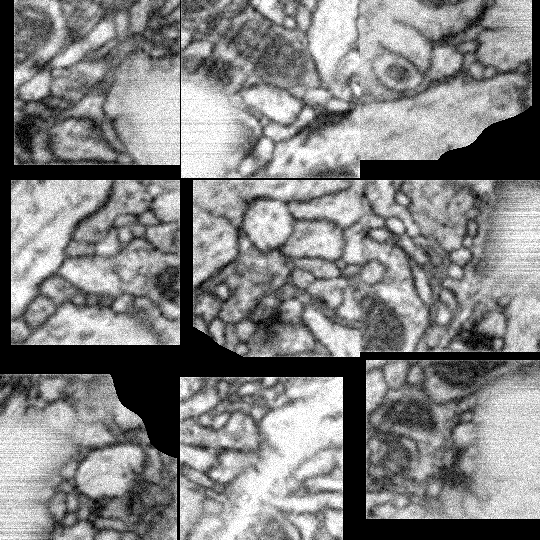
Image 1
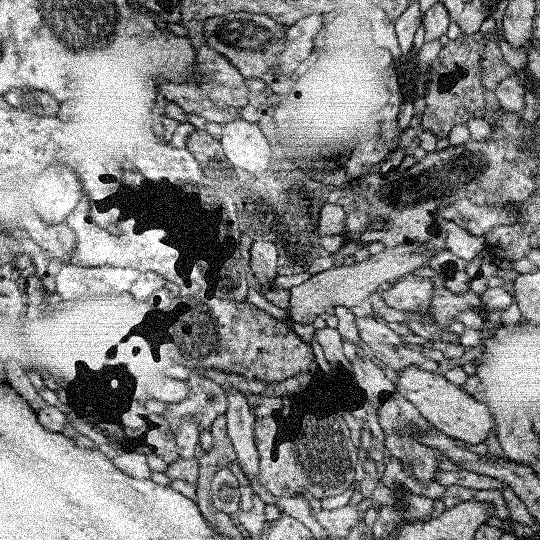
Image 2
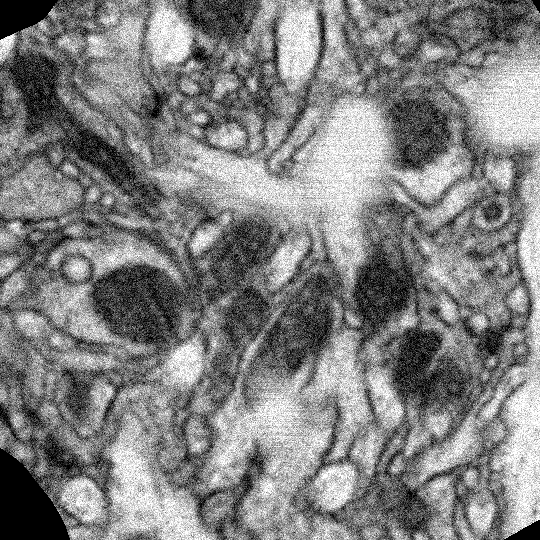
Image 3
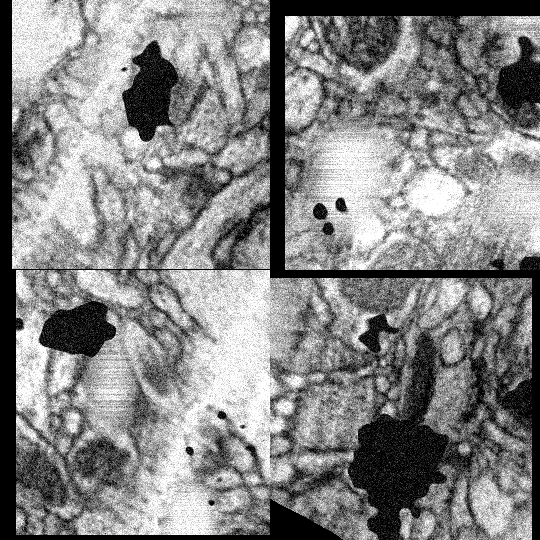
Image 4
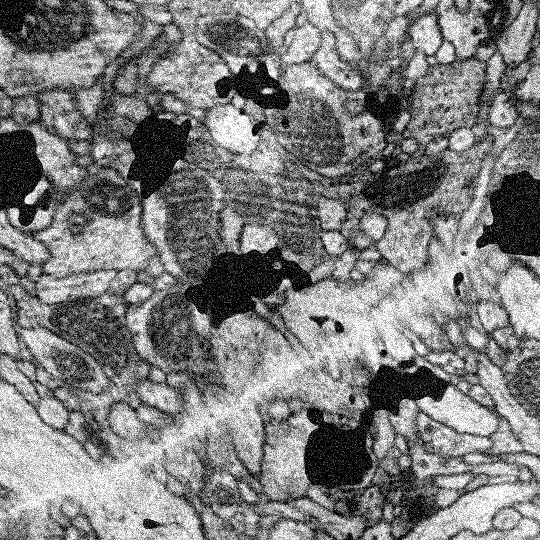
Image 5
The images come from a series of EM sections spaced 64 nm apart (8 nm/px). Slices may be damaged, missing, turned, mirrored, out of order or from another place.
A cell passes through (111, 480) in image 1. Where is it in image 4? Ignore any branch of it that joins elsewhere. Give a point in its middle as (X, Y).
(489, 509)

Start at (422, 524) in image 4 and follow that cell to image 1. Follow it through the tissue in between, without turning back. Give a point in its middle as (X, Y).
(61, 415)

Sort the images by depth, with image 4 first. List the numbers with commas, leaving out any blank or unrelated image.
4, 5, 2, 3, 1

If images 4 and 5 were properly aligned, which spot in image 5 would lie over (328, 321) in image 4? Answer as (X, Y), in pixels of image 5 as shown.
(353, 89)

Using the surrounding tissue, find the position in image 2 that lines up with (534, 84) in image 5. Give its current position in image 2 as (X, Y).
(539, 59)

